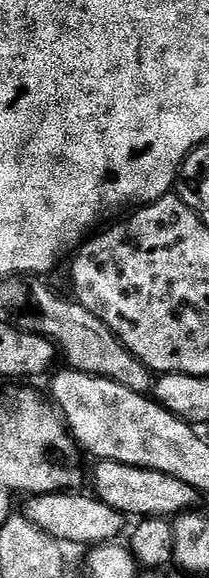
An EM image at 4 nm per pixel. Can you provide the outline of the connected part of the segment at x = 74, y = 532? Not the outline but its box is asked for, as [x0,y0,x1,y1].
[22,492,125,548]

